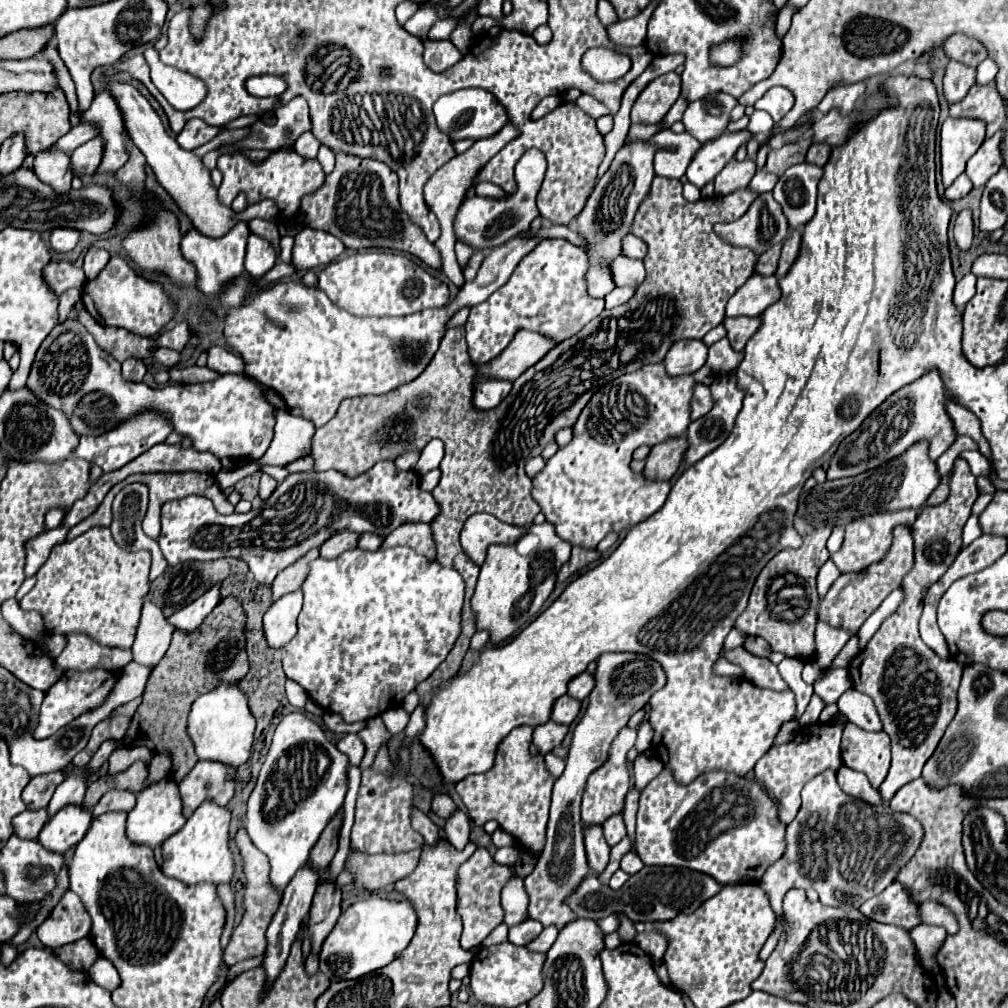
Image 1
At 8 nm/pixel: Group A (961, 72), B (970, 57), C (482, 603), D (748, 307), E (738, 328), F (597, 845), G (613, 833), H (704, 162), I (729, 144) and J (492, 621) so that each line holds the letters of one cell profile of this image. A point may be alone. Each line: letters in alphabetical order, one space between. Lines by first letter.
A
B
C J
D
E
F
G
H I

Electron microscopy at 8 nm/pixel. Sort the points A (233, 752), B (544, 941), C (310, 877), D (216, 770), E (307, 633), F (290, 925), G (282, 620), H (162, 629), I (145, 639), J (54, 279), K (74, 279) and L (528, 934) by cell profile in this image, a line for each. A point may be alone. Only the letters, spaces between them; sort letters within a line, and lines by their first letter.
A
B
C F
D
E
G
H I
J K
L

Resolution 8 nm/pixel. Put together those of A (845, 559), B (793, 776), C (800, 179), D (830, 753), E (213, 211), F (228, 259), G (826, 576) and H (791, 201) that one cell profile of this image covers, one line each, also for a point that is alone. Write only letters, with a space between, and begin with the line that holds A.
A
B D
C H
E
F
G

